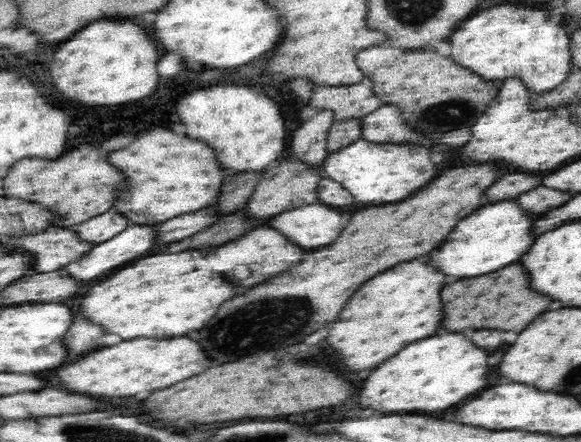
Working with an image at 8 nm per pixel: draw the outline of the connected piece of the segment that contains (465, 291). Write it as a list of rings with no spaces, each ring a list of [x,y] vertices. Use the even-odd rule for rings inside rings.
[[[521,262],[509,264],[507,268],[501,268],[491,274],[483,274],[479,278],[465,278],[465,280],[447,284],[443,288],[441,298],[445,308],[443,328],[451,332],[463,332],[467,328],[471,330],[499,328],[499,330],[521,332],[527,324],[531,324],[531,320],[535,320],[535,316],[543,314],[547,306],[551,304],[551,300],[527,288],[527,276],[523,276]],[[505,284],[507,284],[507,290],[505,290]]]

